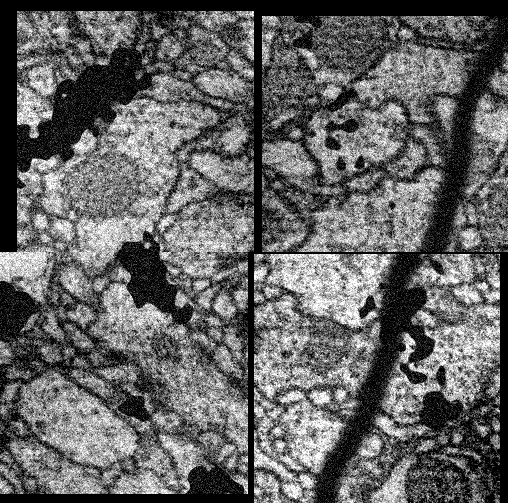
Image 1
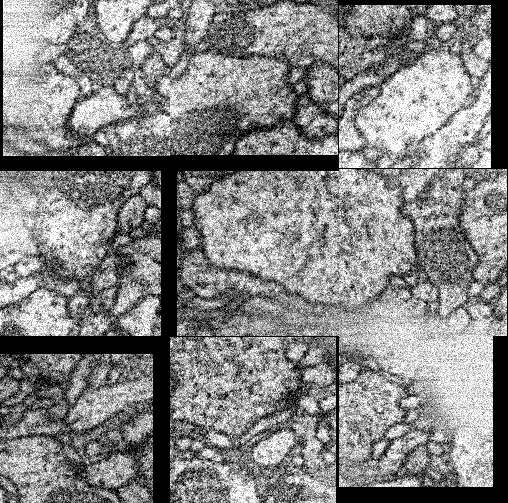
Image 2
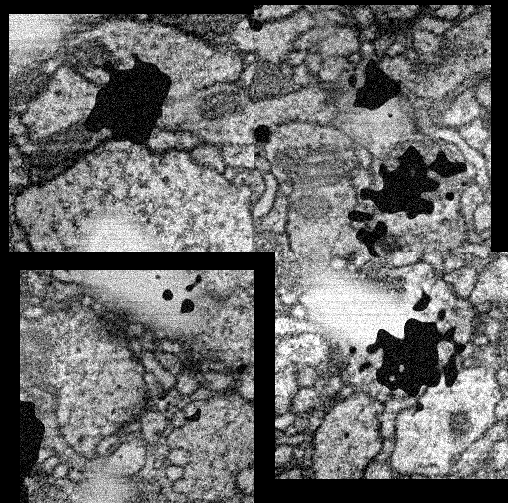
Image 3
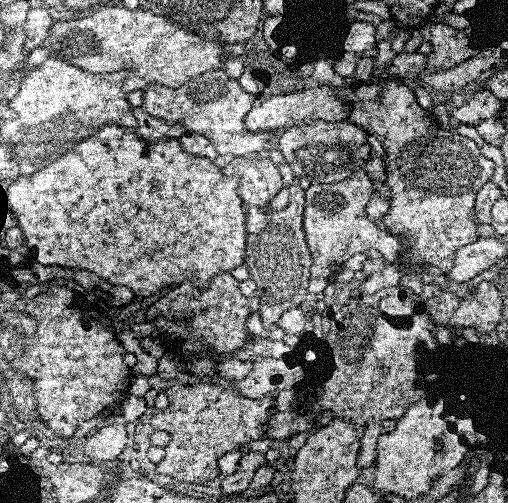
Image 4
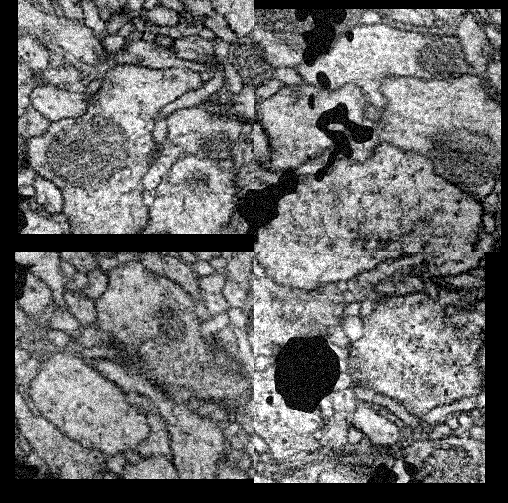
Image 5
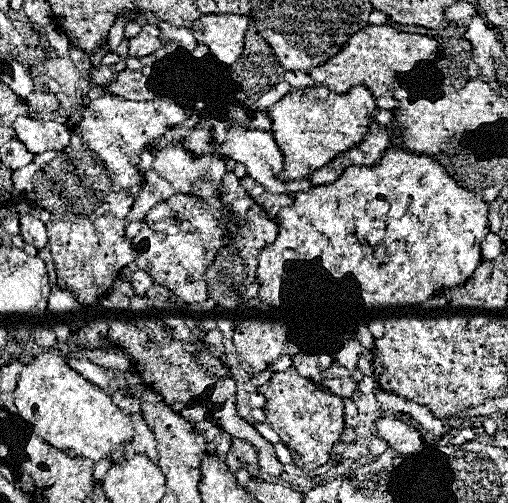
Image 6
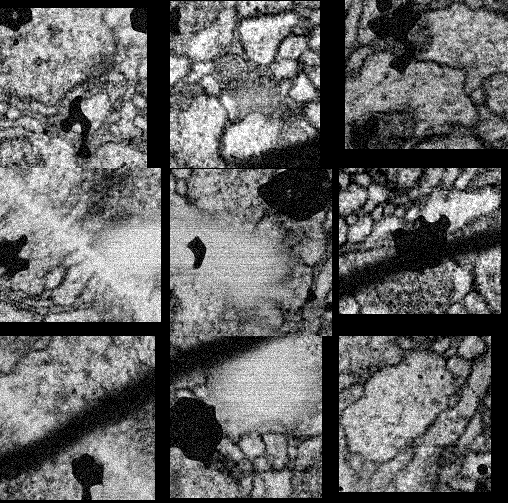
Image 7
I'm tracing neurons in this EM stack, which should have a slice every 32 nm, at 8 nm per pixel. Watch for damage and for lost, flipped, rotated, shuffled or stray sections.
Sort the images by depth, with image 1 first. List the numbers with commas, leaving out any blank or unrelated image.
1, 6, 5, 2, 7, 4, 3

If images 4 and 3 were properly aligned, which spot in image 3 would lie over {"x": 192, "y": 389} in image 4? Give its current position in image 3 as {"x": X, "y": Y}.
{"x": 211, "y": 407}

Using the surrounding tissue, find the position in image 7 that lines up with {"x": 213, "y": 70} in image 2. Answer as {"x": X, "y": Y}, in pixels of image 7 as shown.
{"x": 386, "y": 73}

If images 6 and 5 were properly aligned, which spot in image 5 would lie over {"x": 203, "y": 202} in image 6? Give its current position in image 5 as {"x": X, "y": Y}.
{"x": 220, "y": 163}

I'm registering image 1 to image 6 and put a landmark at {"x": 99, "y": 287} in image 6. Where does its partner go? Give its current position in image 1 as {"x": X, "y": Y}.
{"x": 105, "y": 260}

